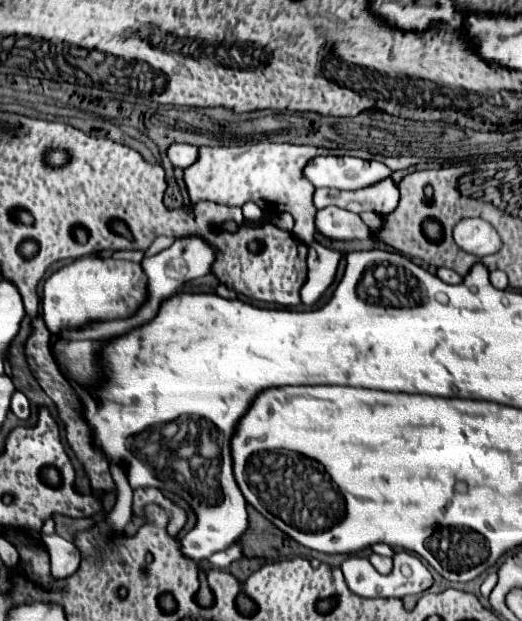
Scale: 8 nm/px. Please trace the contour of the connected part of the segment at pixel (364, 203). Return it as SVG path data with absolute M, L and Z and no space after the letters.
M388 179L380 181L380 185L372 185L372 189L360 189L352 193L338 189L320 189L316 203L336 205L352 213L372 211L380 217L386 217L398 207L398 187L392 183L392 179Z

